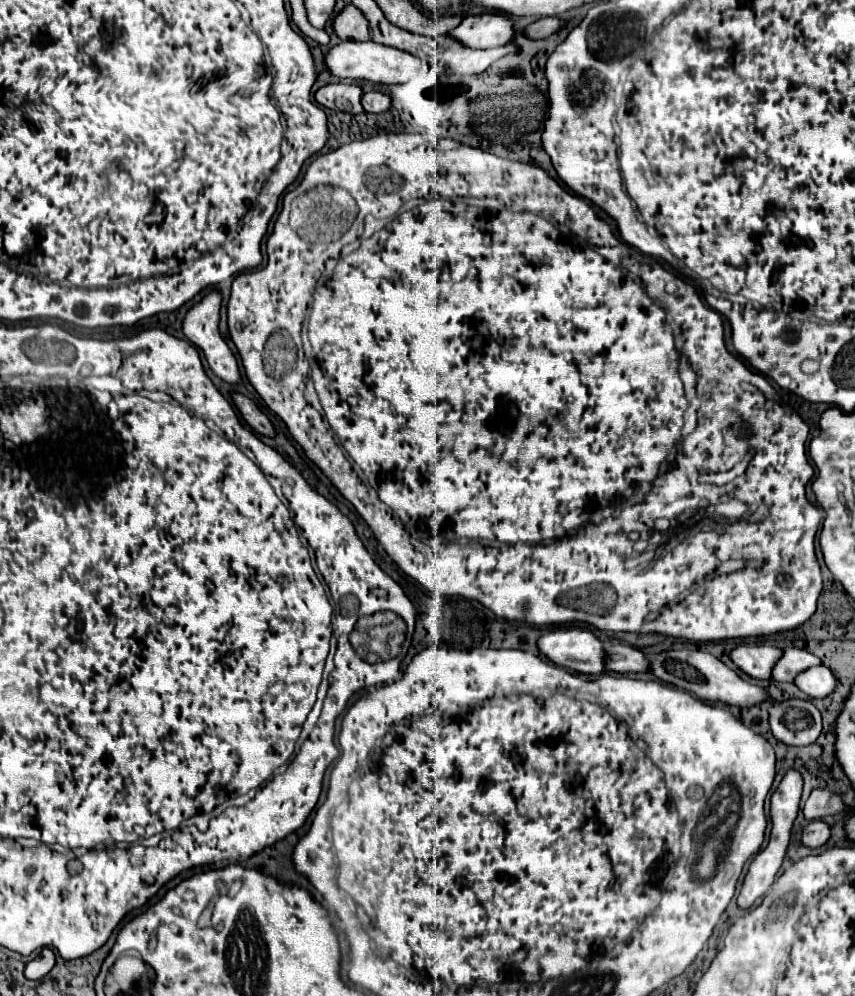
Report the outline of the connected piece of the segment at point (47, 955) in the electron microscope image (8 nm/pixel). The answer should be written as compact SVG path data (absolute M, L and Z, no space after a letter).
M44 948L34 960L30 960L26 964L26 972L24 974L26 974L28 980L40 980L54 968L54 964L56 964L54 952L50 948Z

